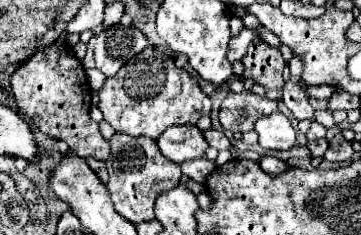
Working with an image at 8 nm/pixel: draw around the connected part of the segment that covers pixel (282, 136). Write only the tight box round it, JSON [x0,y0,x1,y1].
[255,112,295,150]

